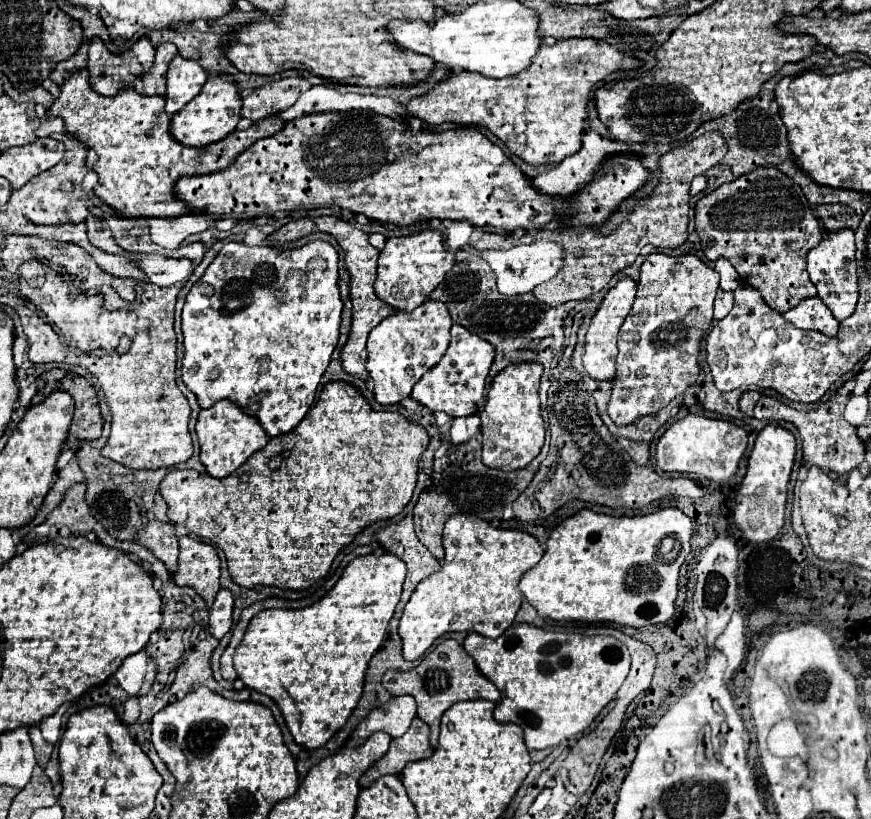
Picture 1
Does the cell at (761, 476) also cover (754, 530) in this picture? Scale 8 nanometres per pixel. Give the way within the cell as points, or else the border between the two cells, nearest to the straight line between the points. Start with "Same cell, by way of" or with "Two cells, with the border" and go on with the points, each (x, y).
Same cell, by way of (768, 495)

